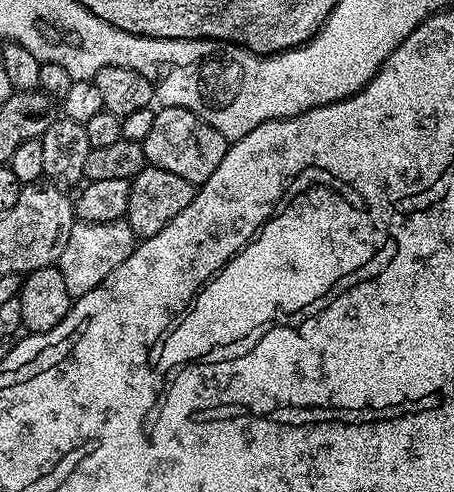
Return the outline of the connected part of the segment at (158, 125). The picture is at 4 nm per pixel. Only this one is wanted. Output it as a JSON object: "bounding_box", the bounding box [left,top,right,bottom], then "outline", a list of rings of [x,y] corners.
{"bounding_box":[143,106,230,185],"outline":[[[162,106],[160,110],[154,114],[151,133],[147,133],[143,144],[146,164],[167,169],[167,173],[175,173],[183,177],[183,181],[191,181],[194,185],[205,183],[207,177],[219,169],[219,161],[223,161],[230,140],[223,138],[215,129],[211,129],[211,125],[187,109]]]}

